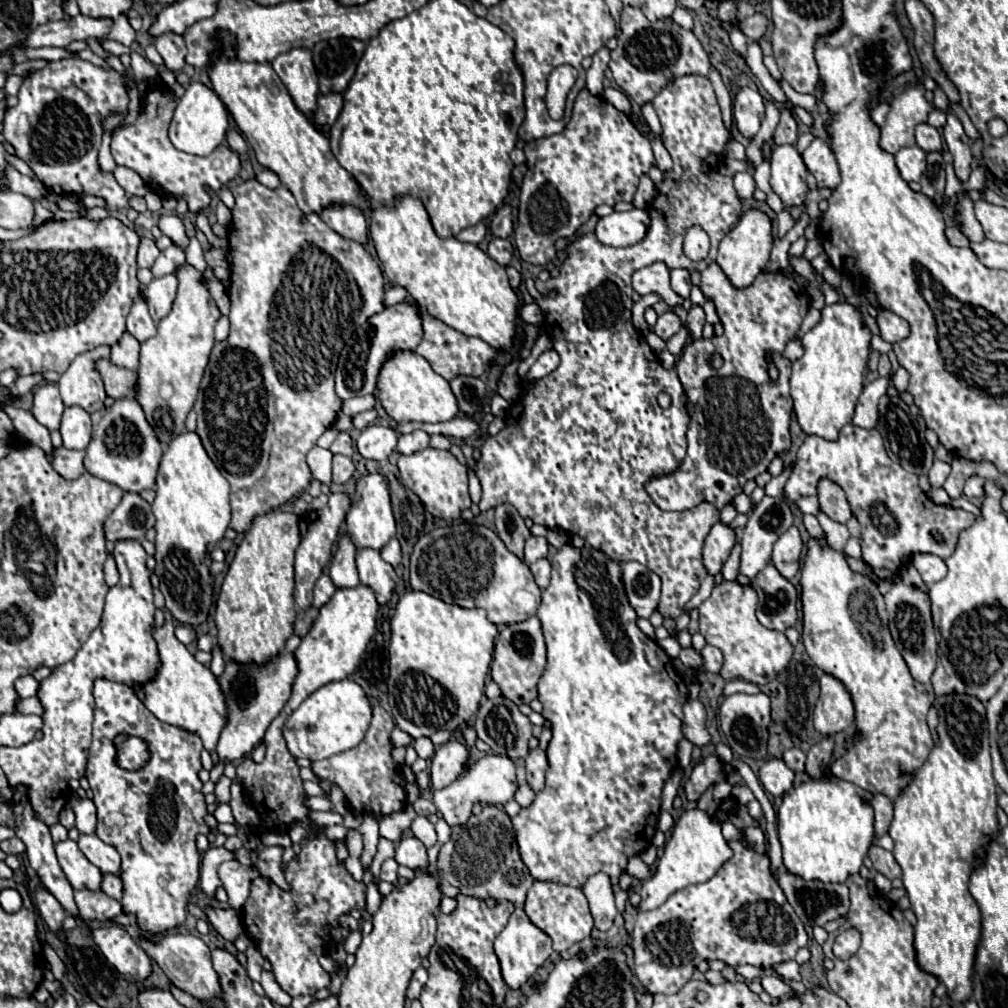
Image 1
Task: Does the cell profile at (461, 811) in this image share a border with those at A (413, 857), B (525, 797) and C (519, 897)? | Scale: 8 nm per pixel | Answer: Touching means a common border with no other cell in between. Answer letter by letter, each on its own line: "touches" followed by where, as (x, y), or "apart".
A: apart
B: touches (517, 789)
C: touches (462, 825)

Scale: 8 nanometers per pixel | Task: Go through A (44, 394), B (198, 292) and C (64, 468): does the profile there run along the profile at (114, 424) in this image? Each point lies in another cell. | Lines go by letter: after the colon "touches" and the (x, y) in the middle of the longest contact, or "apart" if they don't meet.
A: apart
B: touches (149, 423)
C: touches (83, 461)

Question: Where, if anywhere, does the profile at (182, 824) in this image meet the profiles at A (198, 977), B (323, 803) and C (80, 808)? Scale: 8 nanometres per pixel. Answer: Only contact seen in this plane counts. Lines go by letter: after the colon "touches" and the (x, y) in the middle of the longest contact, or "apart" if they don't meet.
A: touches (160, 933)
B: apart
C: touches (96, 815)

